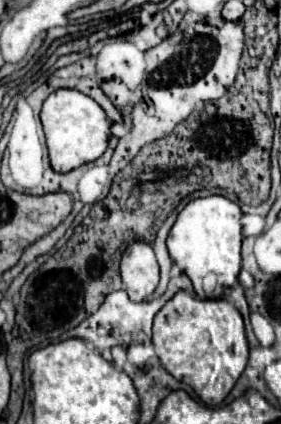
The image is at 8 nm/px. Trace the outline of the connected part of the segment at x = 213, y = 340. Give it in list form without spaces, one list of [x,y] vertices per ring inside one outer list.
[[[177,292],[153,320],[153,346],[163,368],[195,390],[207,406],[219,406],[245,370],[249,348],[239,310],[227,300],[201,300]]]

